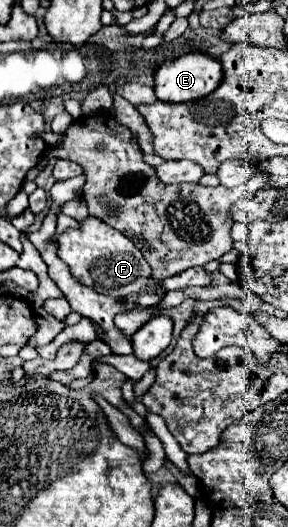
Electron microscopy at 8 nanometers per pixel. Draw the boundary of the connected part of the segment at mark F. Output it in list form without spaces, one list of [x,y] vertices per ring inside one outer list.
[[[91,215],[77,223],[79,223],[77,229],[65,229],[57,237],[57,241],[59,257],[69,265],[71,275],[79,283],[111,297],[127,297],[147,287],[147,283],[151,281],[151,267],[131,239],[127,239],[117,229],[109,227],[107,223]]]

